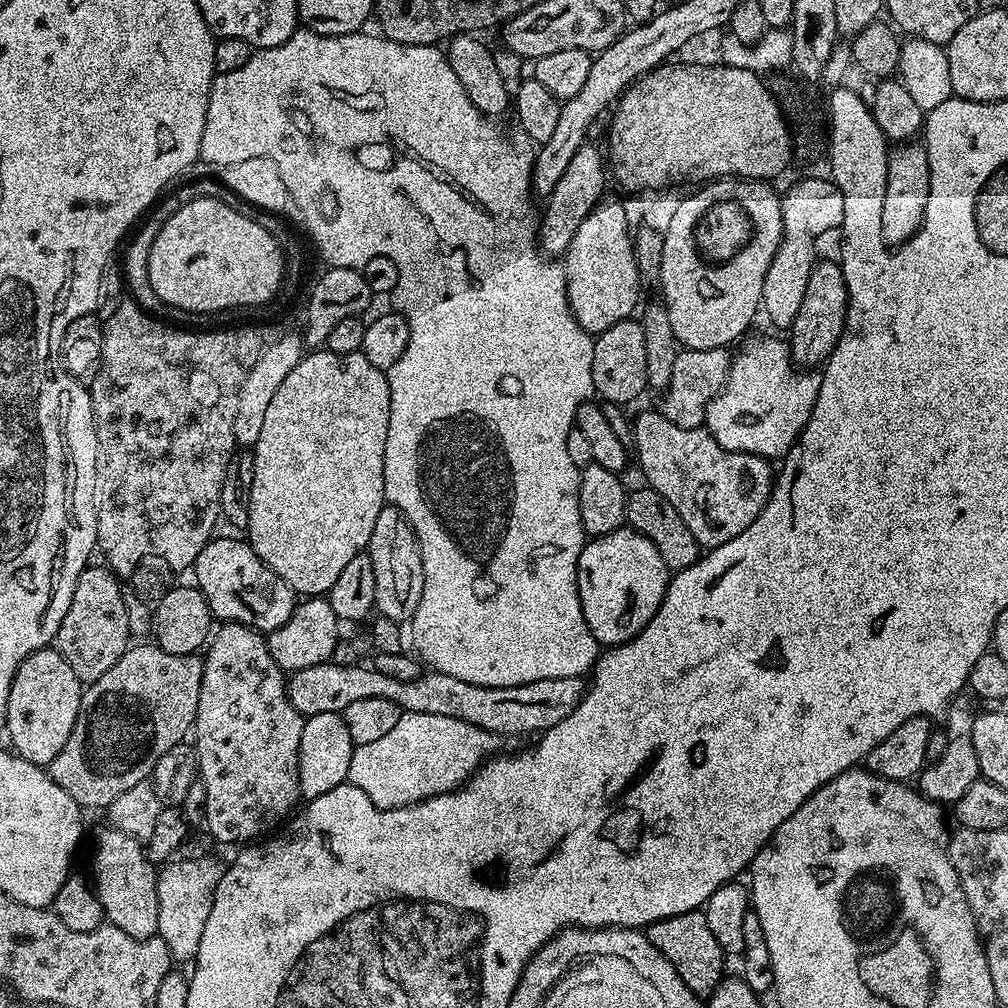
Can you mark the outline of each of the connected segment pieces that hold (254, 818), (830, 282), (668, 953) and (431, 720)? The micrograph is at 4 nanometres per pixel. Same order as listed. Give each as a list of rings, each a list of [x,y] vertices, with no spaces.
[[[231,622],[221,623],[219,627],[215,629],[214,635],[207,645],[206,651],[208,650],[208,653],[205,654],[204,652],[202,656],[204,662],[202,690],[198,694],[198,714],[196,715],[196,723],[194,725],[196,766],[198,769],[198,780],[204,783],[206,788],[204,824],[209,836],[220,846],[221,844],[248,846],[261,838],[267,837],[271,833],[268,832],[271,828],[277,827],[276,829],[279,829],[289,819],[288,811],[295,806],[296,800],[299,801],[301,799],[300,783],[298,782],[298,750],[302,742],[302,726],[304,725],[305,717],[300,716],[298,710],[294,710],[294,706],[290,706],[286,673],[284,669],[278,666],[278,662],[274,662],[274,658],[268,649],[265,633],[257,632],[255,628],[248,628],[244,624],[233,624]]]
[[[817,259],[810,270],[802,306],[799,307],[798,316],[794,318],[790,329],[793,361],[800,366],[823,365],[827,361],[828,355],[834,350],[834,346],[842,338],[847,317],[848,291],[846,290],[846,278],[842,278],[839,263],[835,259]]]
[[[697,910],[686,914],[674,914],[670,918],[662,918],[658,922],[648,925],[646,935],[649,942],[660,951],[662,958],[666,958],[666,962],[670,962],[670,966],[674,966],[674,970],[678,970],[678,978],[682,978],[682,982],[686,982],[686,986],[694,995],[701,998],[711,996],[720,981],[725,979],[726,954],[722,950],[722,946],[718,946],[703,911]]]
[[[404,712],[382,738],[352,749],[347,783],[358,786],[380,808],[401,808],[460,787],[497,751],[497,737],[465,720]]]

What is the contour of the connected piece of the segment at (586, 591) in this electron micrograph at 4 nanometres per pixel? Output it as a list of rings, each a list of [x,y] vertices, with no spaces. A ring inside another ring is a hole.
[[[625,526],[605,536],[591,537],[580,550],[576,585],[584,621],[586,626],[590,626],[590,634],[594,634],[597,644],[615,646],[633,640],[647,626],[650,618],[654,618],[668,589],[669,579],[670,570],[666,562],[662,562],[662,554],[658,554],[654,542],[650,542],[650,538],[646,538],[641,532],[635,532],[632,527]]]

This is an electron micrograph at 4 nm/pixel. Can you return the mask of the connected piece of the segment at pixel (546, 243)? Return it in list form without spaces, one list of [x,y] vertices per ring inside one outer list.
[[[585,142],[574,158],[570,158],[570,164],[566,166],[566,172],[562,178],[558,178],[558,186],[546,198],[548,204],[544,208],[544,216],[538,220],[538,243],[549,257],[559,257],[570,246],[570,238],[574,238],[574,230],[582,224],[582,218],[596,204],[599,204],[604,192],[604,176],[606,180],[606,160],[591,142]]]

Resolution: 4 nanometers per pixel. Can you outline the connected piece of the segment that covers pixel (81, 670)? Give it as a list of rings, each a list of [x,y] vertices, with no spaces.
[[[107,566],[84,568],[78,586],[74,586],[74,598],[70,598],[70,610],[66,610],[62,626],[58,626],[54,647],[70,662],[70,670],[74,670],[81,685],[87,686],[102,678],[130,647],[133,634],[128,621],[129,601],[124,600],[120,584],[121,577]]]

